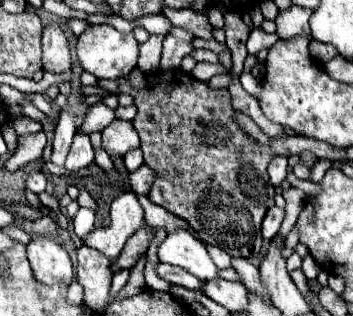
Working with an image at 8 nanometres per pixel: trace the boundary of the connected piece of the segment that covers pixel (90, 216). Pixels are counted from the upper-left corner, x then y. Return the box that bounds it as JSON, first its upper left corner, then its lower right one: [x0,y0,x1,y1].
[73,208,95,240]

